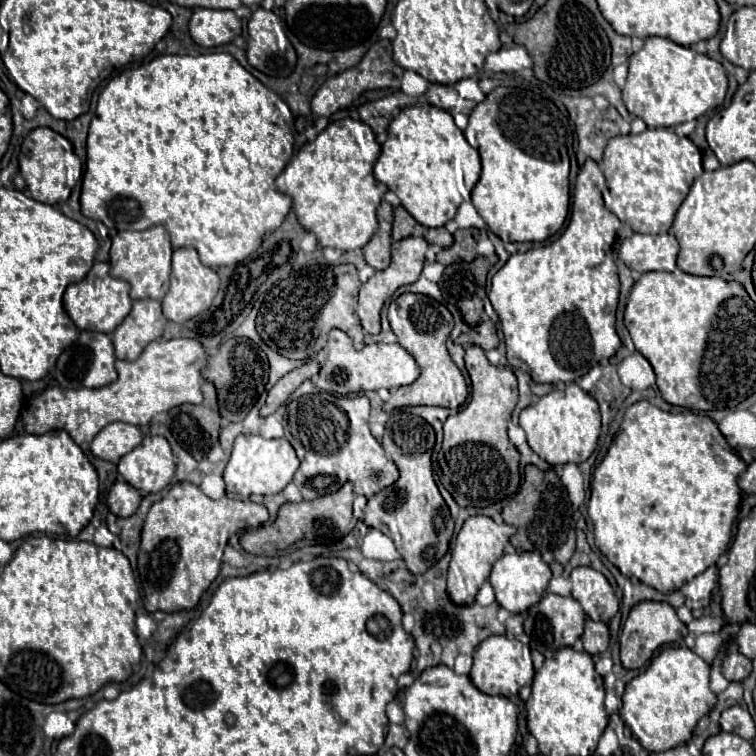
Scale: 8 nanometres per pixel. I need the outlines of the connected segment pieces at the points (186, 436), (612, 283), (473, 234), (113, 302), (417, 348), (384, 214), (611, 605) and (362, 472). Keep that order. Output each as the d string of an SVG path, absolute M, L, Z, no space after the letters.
M205 382L201 388L205 396L201 404L175 406L173 410L169 410L167 418L167 426L173 438L195 460L203 460L207 452L219 444L219 430L221 430L217 390L211 382Z
M587 160L577 176L571 220L561 238L545 248L533 248L525 254L513 254L491 280L489 300L501 320L501 330L505 334L507 346L507 362L513 368L525 370L539 384L575 382L585 376L595 364L611 358L621 346L621 340L615 332L619 278L617 266L613 262L613 245L621 222L603 204L601 187L605 186L605 182L598 164Z
M477 228L457 230L453 236L455 236L453 246L441 250L437 254L437 262L441 262L441 264L453 264L457 260L463 260L463 262L475 260L475 256L477 256L475 246L477 246L477 240L479 240L479 230Z
M95 262L89 274L81 282L69 284L63 296L63 306L79 330L111 334L121 324L121 320L131 312L129 284L125 280L111 276L109 262Z
M401 294L397 300L393 300L389 304L387 318L397 336L397 342L415 358L415 362L421 370L421 376L413 384L393 390L391 398L385 402L383 410L391 412L393 408L421 406L421 404L457 410L463 402L466 402L469 388L461 370L455 366L455 362L451 360L451 356L445 348L447 336L453 330L453 316L449 314L449 310L429 296Z
M385 200L381 202L377 210L377 220L379 220L379 230L375 236L363 246L363 256L365 262L375 270L381 272L389 266L391 262L391 224L393 224L393 208Z
M579 566L571 572L571 582L573 582L571 596L583 606L585 614L591 620L609 622L617 614L619 602L615 598L611 584L601 572L589 566Z
M317 392L301 396L287 404L289 432L305 448L305 458L293 476L293 484L301 490L303 500L315 500L337 492L347 480L355 484L355 494L371 498L399 478L399 470L385 456L383 446L369 432L369 398L367 396L333 396Z

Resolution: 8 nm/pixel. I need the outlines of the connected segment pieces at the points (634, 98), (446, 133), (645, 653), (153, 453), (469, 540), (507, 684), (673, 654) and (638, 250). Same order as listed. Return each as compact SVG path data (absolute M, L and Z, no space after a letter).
M647 38L645 46L629 58L629 76L623 88L627 110L641 118L649 128L677 126L695 120L723 104L727 92L725 68L691 48L679 46L669 38Z
M409 106L397 114L389 124L389 136L381 148L381 156L375 162L373 174L391 192L397 194L403 208L423 226L441 228L455 218L459 204L471 200L473 184L481 174L479 152L469 146L463 132L455 126L453 116L437 106Z
M639 602L631 608L629 618L623 626L623 634L621 634L621 664L627 670L637 670L643 668L653 652L669 642L681 640L683 636L687 636L687 626L677 618L673 606L669 606L667 602Z
M145 436L143 442L119 460L119 474L143 492L163 490L173 474L173 452L165 438Z
M471 516L465 520L463 528L457 534L453 552L451 552L449 578L447 578L447 592L455 604L473 604L475 602L477 590L489 578L491 566L503 554L505 544L509 542L509 538L513 534L515 534L515 526L497 524L493 518L487 518L487 516Z
M489 636L485 638L475 654L473 654L473 668L469 672L471 682L485 694L499 694L505 698L515 698L519 690L531 684L535 676L529 646L521 644L517 638L509 636Z
M667 648L657 658L651 660L645 672L635 676L627 686L623 694L623 706L619 708L619 716L629 726L633 736L639 740L639 744L649 752L665 752L675 746L687 744L693 736L693 730L697 728L699 720L707 716L713 706L717 704L717 696L709 688L709 664L691 652L689 648Z
M633 234L625 238L619 248L619 258L637 272L651 272L651 270L667 270L673 272L677 260L679 244L673 234Z

